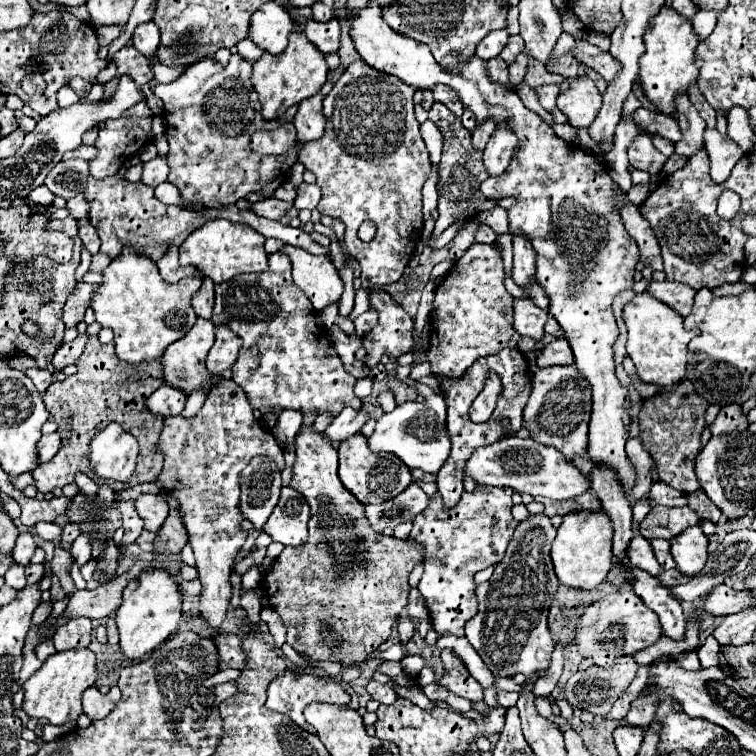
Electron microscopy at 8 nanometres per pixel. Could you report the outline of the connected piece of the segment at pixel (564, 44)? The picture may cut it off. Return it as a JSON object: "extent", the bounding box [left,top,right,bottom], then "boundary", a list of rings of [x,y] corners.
{"extent":[546,33,580,79],"boundary":[[[562,33],[554,51],[552,51],[552,59],[550,59],[550,65],[546,65],[548,73],[556,73],[564,79],[572,79],[572,77],[578,77],[578,69],[580,69],[580,63],[570,55],[570,47],[574,47],[574,37],[568,35],[568,33]]]}

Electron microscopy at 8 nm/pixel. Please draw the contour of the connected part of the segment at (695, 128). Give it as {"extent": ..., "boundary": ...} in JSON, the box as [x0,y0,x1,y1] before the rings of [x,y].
{"extent":[676,93,706,157],"boundary":[[[686,93],[676,95],[676,109],[678,109],[678,125],[682,129],[682,139],[676,143],[676,153],[690,157],[704,145],[706,123],[698,115]]]}

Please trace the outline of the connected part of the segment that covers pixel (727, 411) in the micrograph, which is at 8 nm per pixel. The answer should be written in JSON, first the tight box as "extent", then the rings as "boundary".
{"extent":[710,403,748,435],"boundary":[[[738,403],[726,405],[720,409],[716,421],[710,425],[712,435],[722,435],[722,433],[732,433],[748,427],[748,417],[742,413],[742,407]]]}

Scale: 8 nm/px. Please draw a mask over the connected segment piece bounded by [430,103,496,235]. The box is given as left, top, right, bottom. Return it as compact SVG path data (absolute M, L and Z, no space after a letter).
M434 103L430 109L430 121L436 123L436 127L444 135L444 153L440 161L440 179L438 179L438 213L440 217L436 219L436 227L432 235L440 235L444 229L448 229L452 223L460 219L472 219L480 211L496 207L496 199L486 199L480 193L480 183L488 179L488 171L482 163L482 151L472 147L472 133L464 129L462 121L442 103Z

